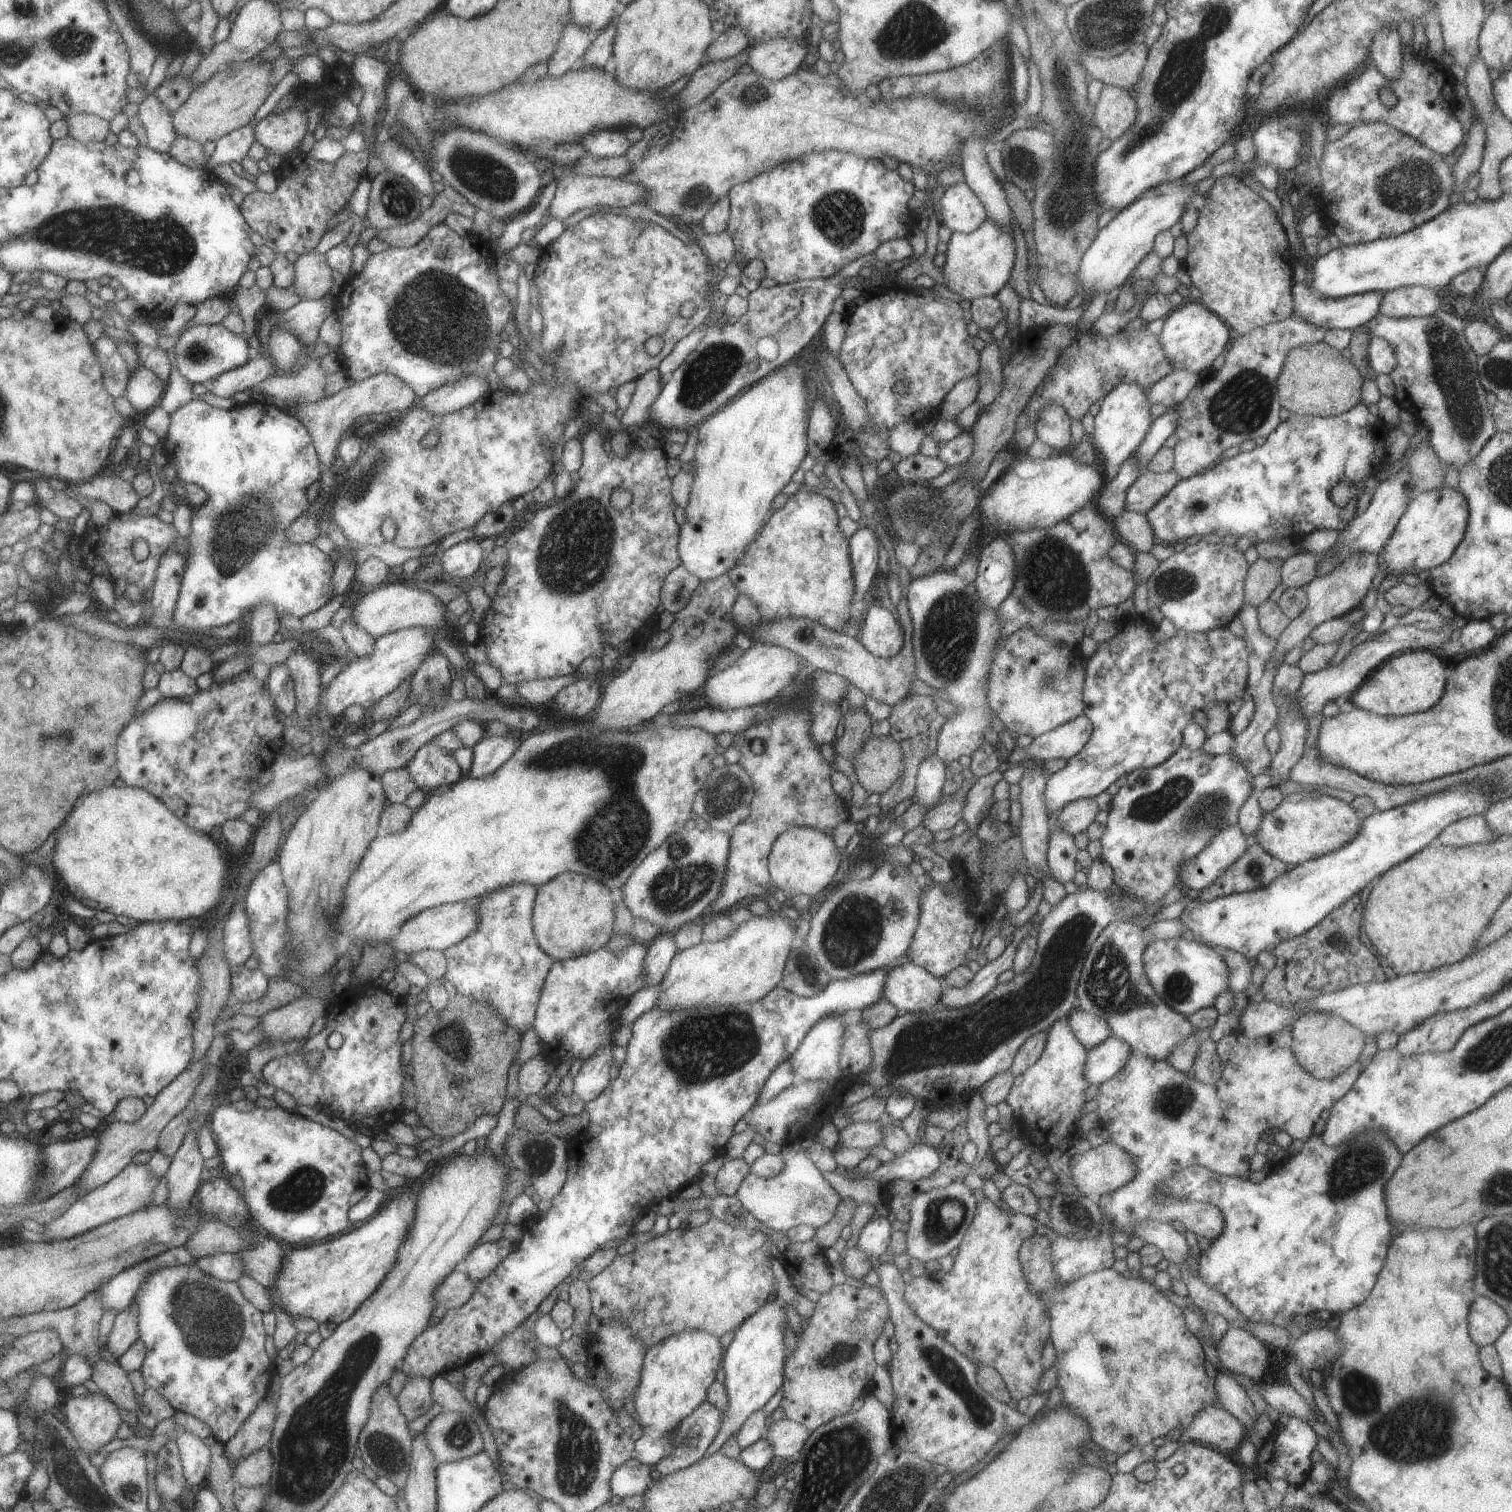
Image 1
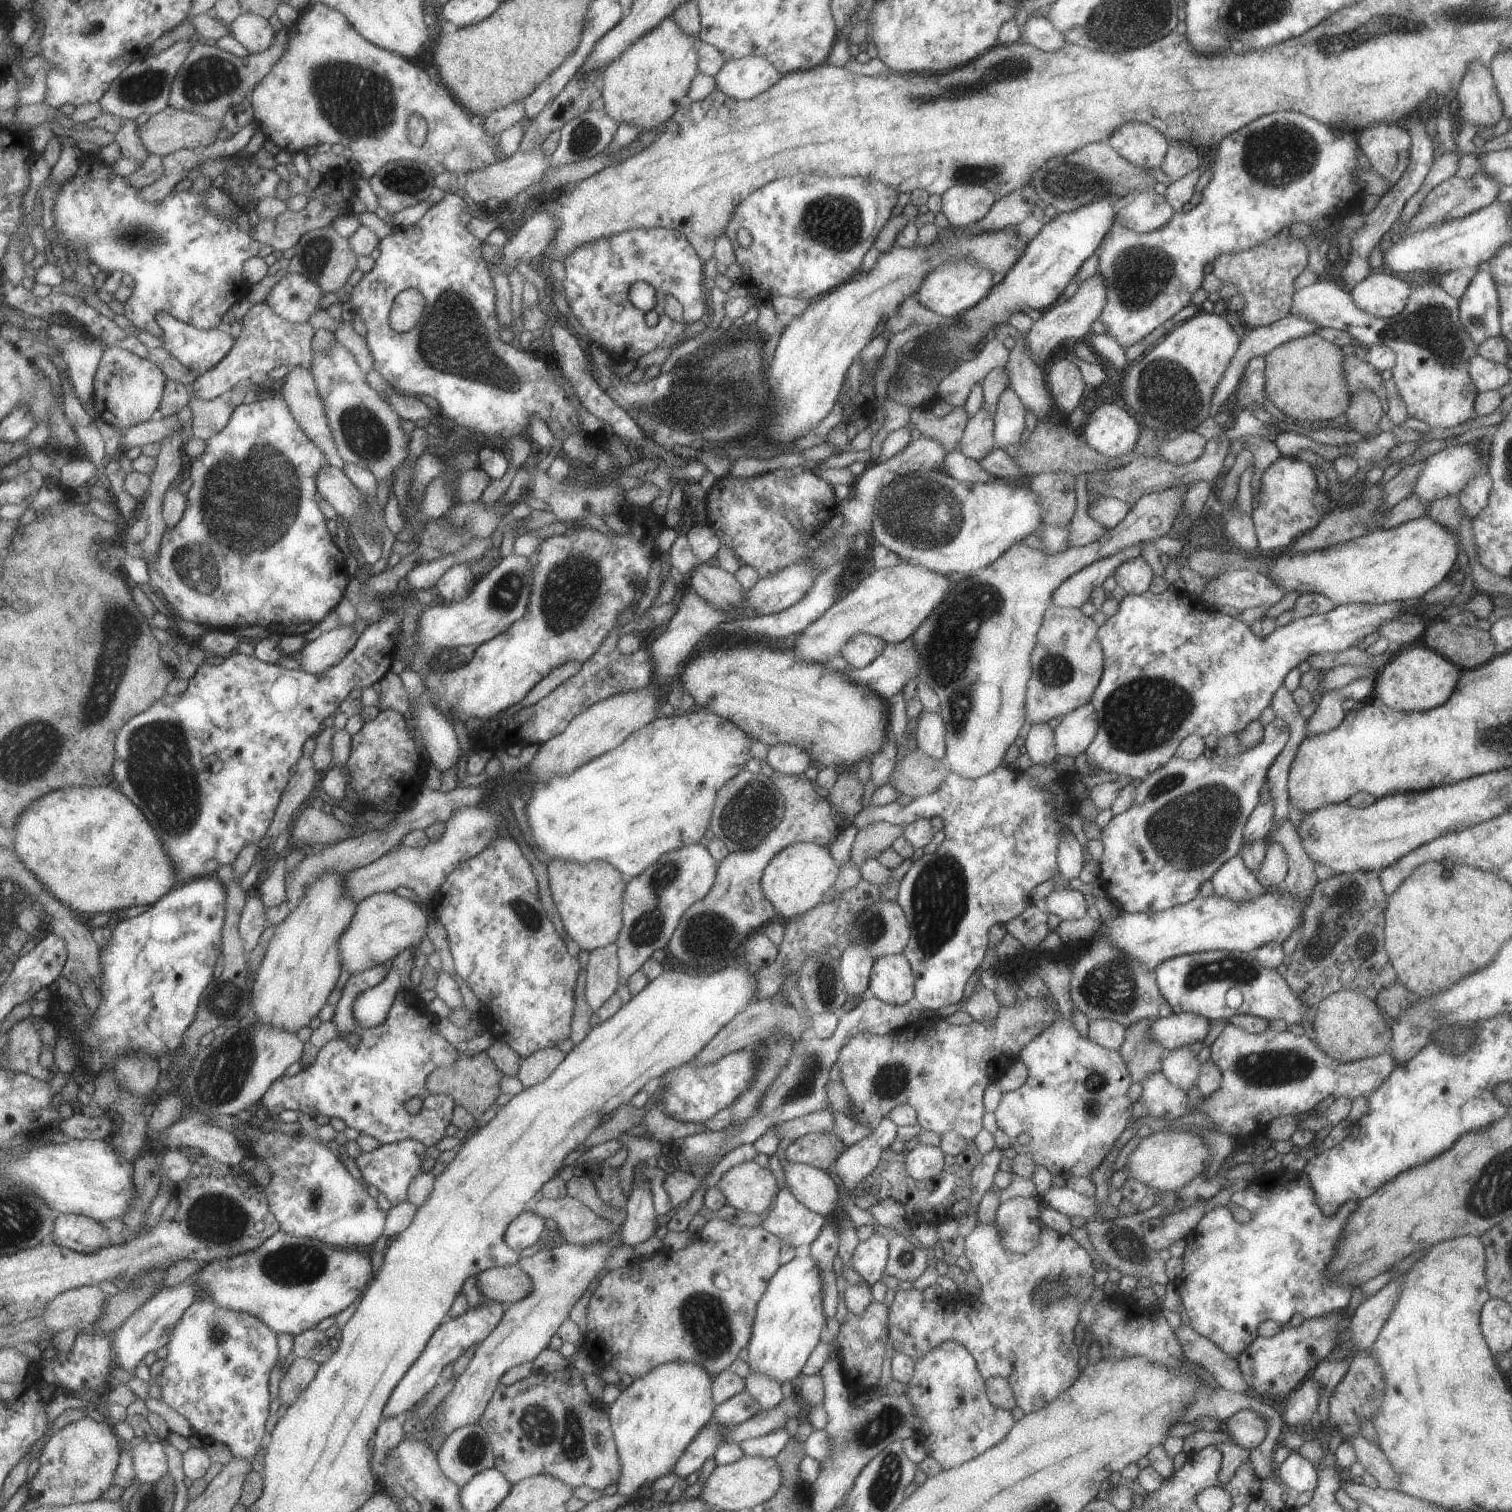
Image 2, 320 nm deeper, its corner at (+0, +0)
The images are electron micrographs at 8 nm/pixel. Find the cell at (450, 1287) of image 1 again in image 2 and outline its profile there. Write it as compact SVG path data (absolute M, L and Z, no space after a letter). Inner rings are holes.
M517 1263L485 1269L475 1276L478 1289L488 1299L500 1304L516 1303L532 1291L531 1279Z

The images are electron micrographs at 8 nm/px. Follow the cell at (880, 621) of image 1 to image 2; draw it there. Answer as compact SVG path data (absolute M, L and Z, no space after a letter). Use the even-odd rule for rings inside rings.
M867 633L851 635L841 646L840 654L847 667L856 669L867 666L882 651L885 644L882 638Z

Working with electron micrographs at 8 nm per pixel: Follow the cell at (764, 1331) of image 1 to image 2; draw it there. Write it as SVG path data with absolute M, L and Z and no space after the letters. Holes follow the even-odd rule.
M793 1257L768 1280L756 1304L751 1338L747 1343L749 1371L758 1372L782 1383L797 1378L817 1342L825 1338L825 1313L821 1307L821 1276L814 1259Z

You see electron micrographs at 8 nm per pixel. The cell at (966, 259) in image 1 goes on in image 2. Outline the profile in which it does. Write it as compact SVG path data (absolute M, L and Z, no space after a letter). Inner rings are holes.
M967 261L958 263L948 263L944 267L939 267L930 272L922 282L919 290L916 292L916 299L933 313L953 318L960 312L975 306L979 299L982 299L993 286L991 284L991 275L993 273L987 269L981 268L976 264Z

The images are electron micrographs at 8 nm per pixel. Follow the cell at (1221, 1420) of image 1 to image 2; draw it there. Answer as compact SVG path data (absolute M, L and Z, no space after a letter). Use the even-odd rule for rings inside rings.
M1251 1409L1237 1411L1222 1425L1236 1444L1248 1451L1268 1437L1267 1421Z

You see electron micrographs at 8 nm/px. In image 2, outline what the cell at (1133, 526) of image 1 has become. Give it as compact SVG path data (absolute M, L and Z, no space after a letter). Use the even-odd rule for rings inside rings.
M1081 472L1075 477L1075 512L1070 518L1067 533L1067 547L1081 547L1099 538L1107 529L1095 522L1086 512L1089 500L1086 490L1087 472Z

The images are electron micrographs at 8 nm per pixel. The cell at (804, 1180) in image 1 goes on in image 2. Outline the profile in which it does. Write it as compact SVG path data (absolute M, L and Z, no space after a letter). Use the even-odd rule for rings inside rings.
M755 1161L731 1165L716 1182L726 1204L744 1213L760 1214L769 1204L777 1182L769 1168L761 1168Z

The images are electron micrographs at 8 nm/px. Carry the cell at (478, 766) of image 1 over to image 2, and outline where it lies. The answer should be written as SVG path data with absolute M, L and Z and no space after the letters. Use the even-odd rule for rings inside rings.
M502 833L489 846L481 850L479 854L451 869L451 872L447 874L443 882L440 882L432 900L432 906L429 910L432 911L435 919L445 929L448 947L454 964L454 972L461 980L467 983L471 992L477 997L479 1004L478 1018L487 1026L493 1038L507 1043L507 1046L510 1046L511 1050L514 1050L521 1059L527 1058L527 1056L537 1052L539 1049L556 1046L567 1039L569 1036L569 1022L571 1022L571 1015L573 1014L573 988L575 988L575 980L577 980L577 974L581 970L581 964L577 961L577 957L569 955L565 943L561 941L561 938L555 932L551 920L547 917L547 913L545 913L539 897L537 897L537 881L535 881L531 865L529 865L527 858L521 853L519 846L511 836Z

